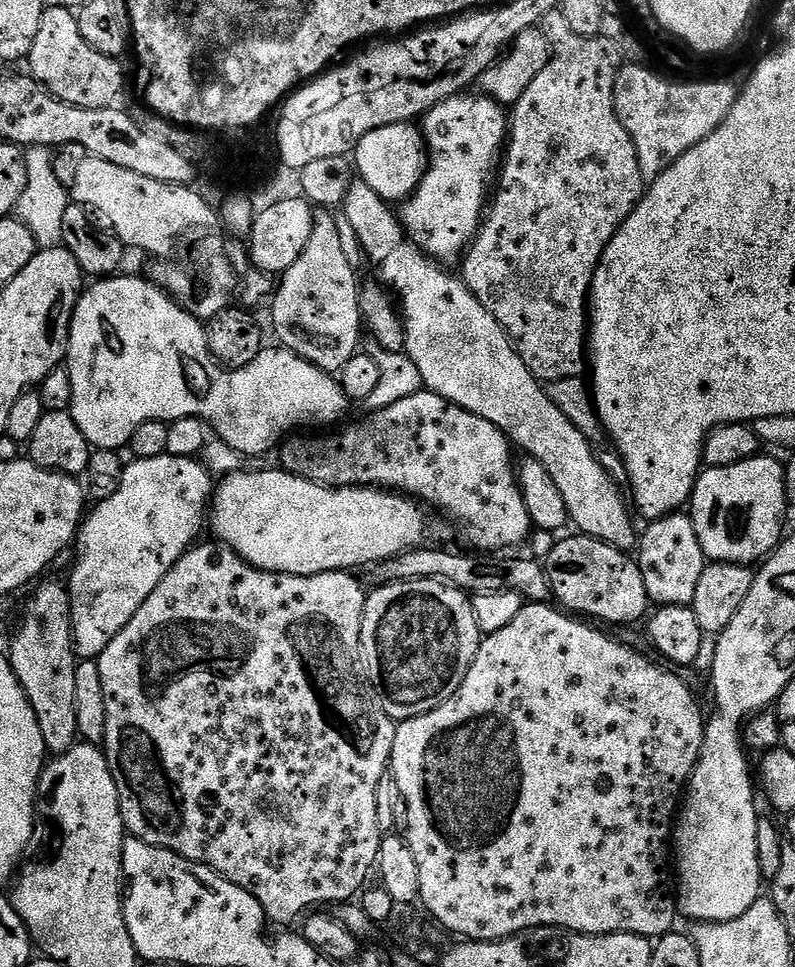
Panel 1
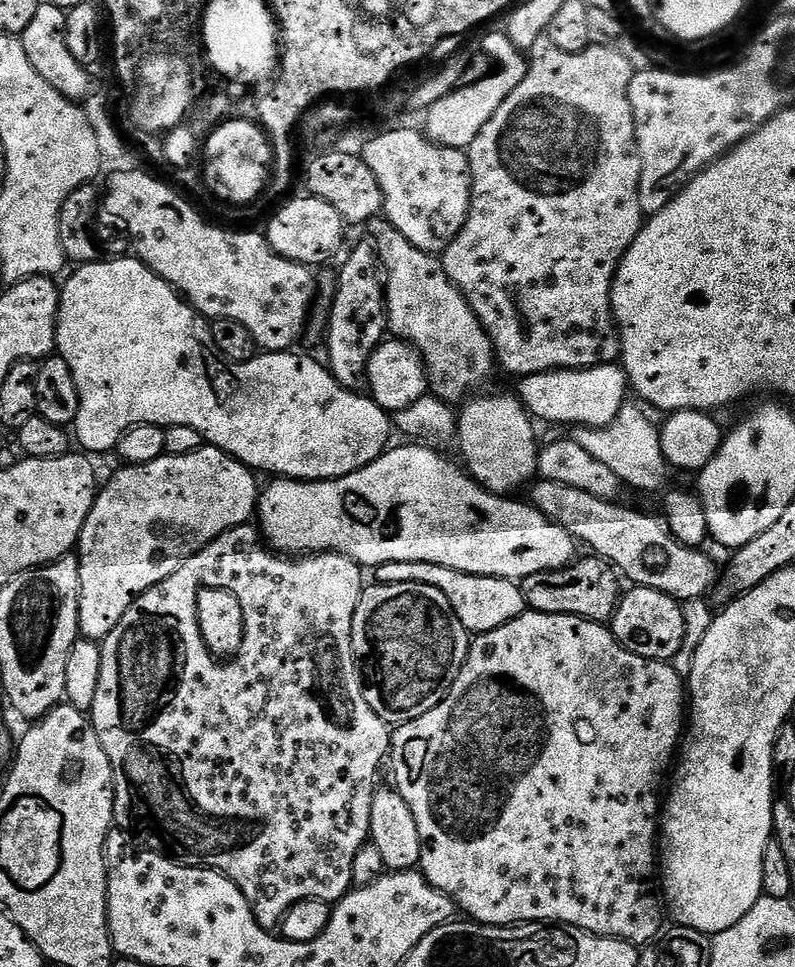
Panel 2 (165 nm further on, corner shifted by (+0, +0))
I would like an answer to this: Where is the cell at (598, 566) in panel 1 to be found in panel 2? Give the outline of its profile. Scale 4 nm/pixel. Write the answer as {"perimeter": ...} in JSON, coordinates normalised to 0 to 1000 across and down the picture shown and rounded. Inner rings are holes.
{"perimeter":[[[748,573],[740,576],[726,577],[713,587],[702,589],[687,589],[677,594],[667,594],[660,600],[653,601],[654,609],[659,615],[660,626],[670,633],[686,633],[687,635],[707,635],[708,637],[730,637],[735,641],[748,641],[751,643],[769,642],[776,627],[780,625],[782,615],[782,597],[774,587],[762,579],[755,578]]]}

